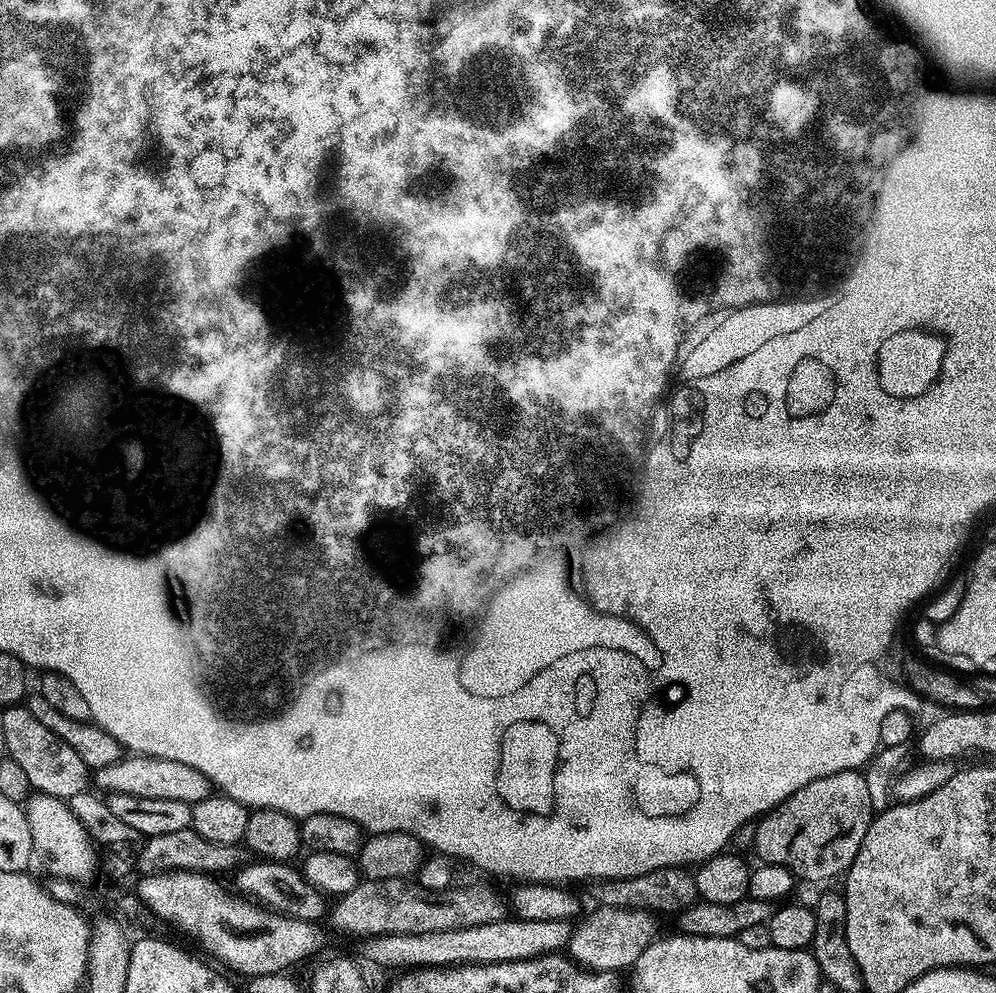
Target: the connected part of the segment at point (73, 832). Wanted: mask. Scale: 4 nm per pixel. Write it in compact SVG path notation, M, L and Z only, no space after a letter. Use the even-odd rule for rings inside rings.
M33 794L26 801L26 811L30 822L32 846L52 863L52 876L65 876L81 882L91 881L91 876L98 872L98 852L88 837L88 831L78 822L67 803L53 796Z

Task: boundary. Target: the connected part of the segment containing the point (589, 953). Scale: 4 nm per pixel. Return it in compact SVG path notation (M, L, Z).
M603 906L597 907L597 909L597 912L590 913L588 917L585 915L583 919L579 921L579 924L581 923L580 926L578 924L575 927L566 949L567 955L571 957L581 969L587 970L592 974L598 972L620 974L623 968L624 971L631 969L636 959L642 954L642 950L646 950L646 946L651 944L657 935L656 924L652 921L655 920L653 913L626 910L625 908L605 908Z

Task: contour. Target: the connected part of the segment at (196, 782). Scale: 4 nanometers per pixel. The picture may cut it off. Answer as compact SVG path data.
M139 754L125 755L118 762L110 762L110 766L95 769L94 784L97 784L95 787L104 794L134 794L134 798L166 798L191 805L202 802L202 798L213 795L214 792L213 784L202 773L186 766L184 762Z

